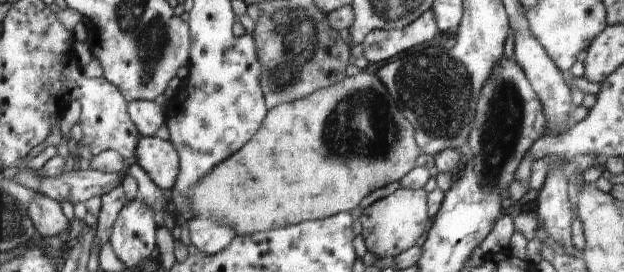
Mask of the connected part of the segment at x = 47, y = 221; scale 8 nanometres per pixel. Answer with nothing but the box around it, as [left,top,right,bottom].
[27,195,71,240]

